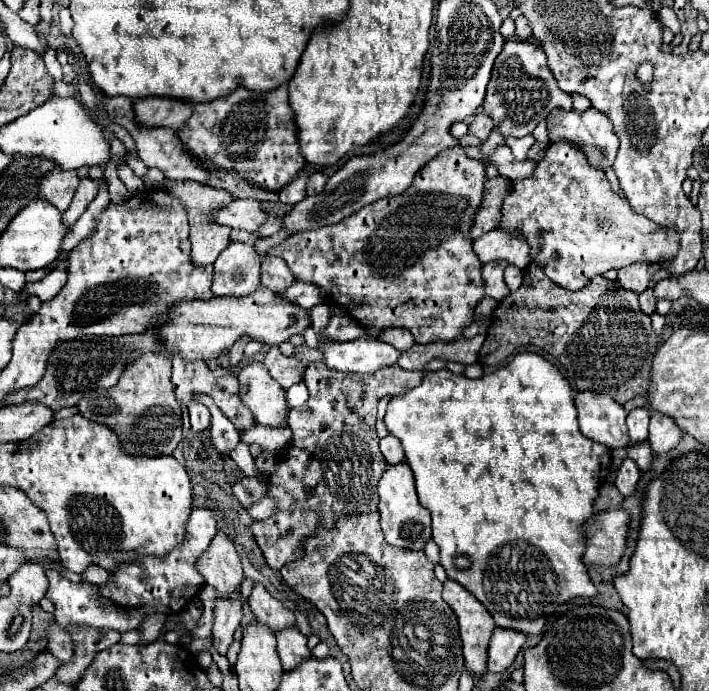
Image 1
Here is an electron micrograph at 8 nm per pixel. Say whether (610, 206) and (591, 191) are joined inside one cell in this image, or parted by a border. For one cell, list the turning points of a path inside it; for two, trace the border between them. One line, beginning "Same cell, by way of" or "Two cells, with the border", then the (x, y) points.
Same cell, by way of (602, 200)

